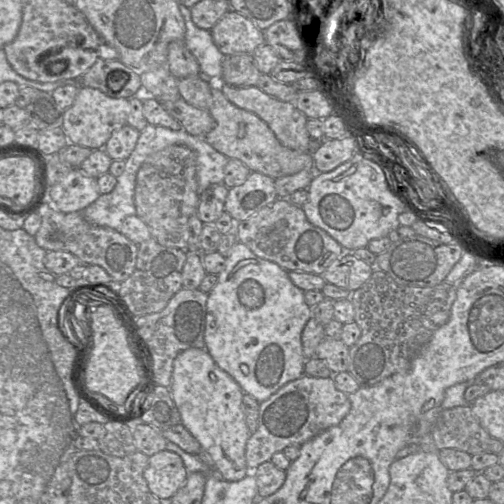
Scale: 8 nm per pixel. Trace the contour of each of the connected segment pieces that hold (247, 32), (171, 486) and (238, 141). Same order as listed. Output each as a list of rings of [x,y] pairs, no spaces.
[[[230,9],[210,30],[214,44],[224,55],[253,53],[265,43],[264,32],[250,19]]]
[[[165,449],[149,456],[144,478],[150,491],[166,502],[184,485],[187,473],[182,458]]]
[[[212,83],[211,95],[212,105],[208,111],[215,120],[215,127],[206,134],[205,139],[217,151],[226,155],[228,158],[239,159],[251,172],[260,172],[273,179],[292,175],[304,169],[314,169],[311,151],[293,150],[283,146],[270,127],[261,118],[230,102],[223,94],[218,83]]]

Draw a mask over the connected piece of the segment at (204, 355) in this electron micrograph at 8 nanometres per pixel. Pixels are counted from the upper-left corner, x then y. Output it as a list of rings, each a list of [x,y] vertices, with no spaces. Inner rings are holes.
[[[206,348],[181,351],[173,363],[170,387],[174,403],[181,415],[181,423],[197,439],[226,481],[239,481],[249,474],[245,449],[251,432],[246,424],[243,390],[222,370]]]

